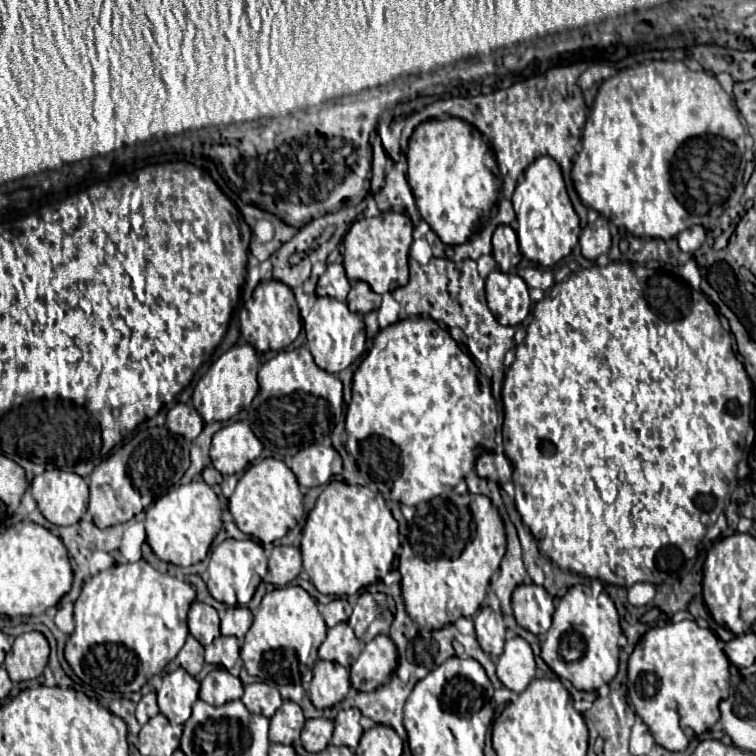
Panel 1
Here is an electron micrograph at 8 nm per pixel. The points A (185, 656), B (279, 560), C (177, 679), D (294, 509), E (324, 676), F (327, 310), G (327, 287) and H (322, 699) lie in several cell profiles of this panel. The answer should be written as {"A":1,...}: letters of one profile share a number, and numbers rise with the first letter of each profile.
{"A":1,"B":2,"C":3,"D":4,"E":5,"F":6,"G":7,"H":5}

